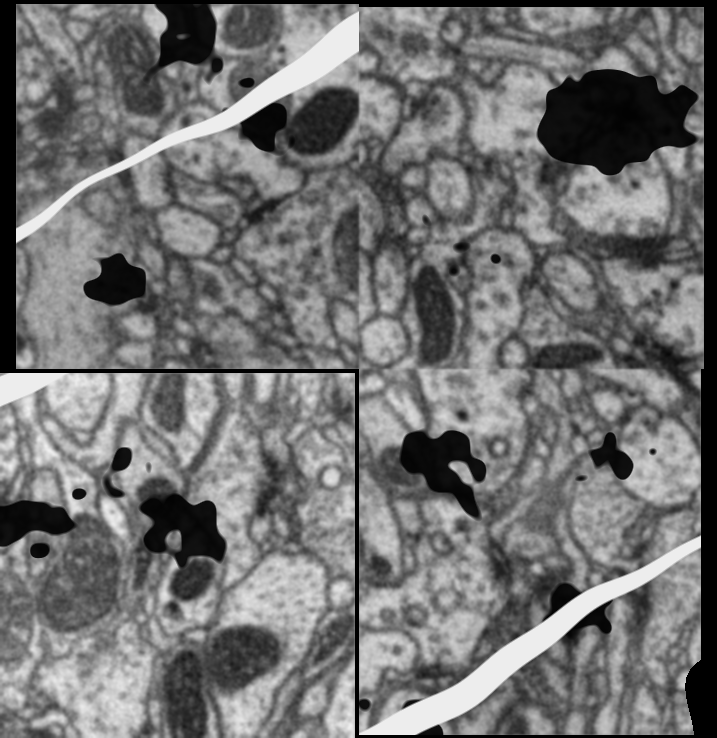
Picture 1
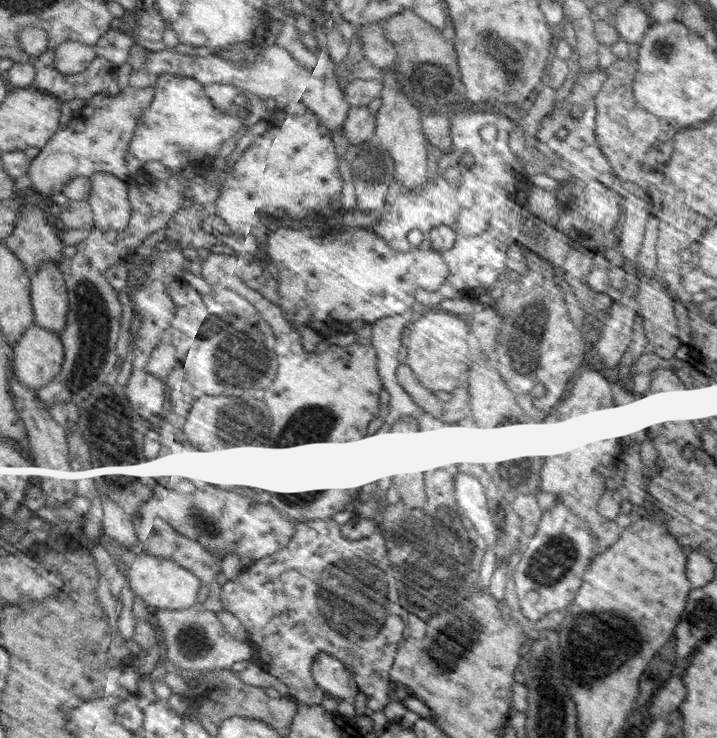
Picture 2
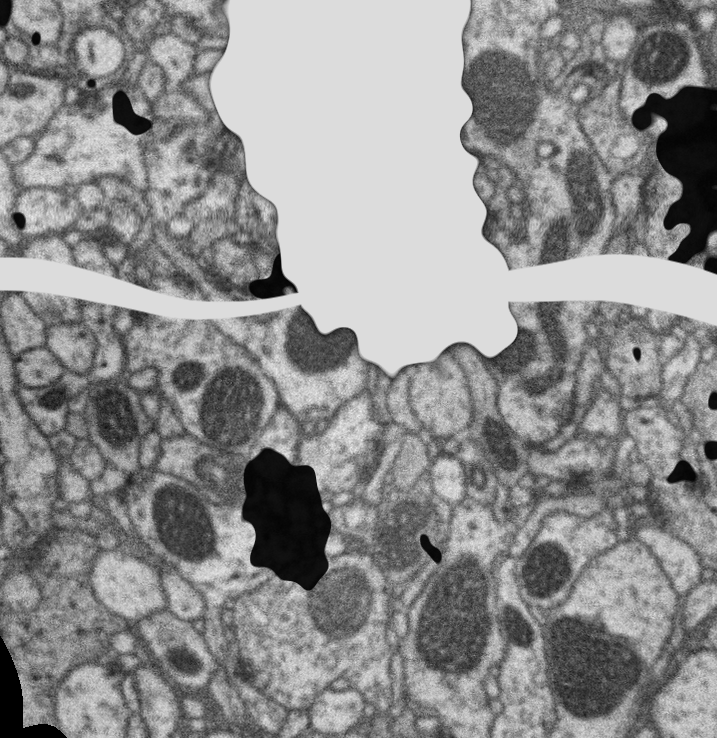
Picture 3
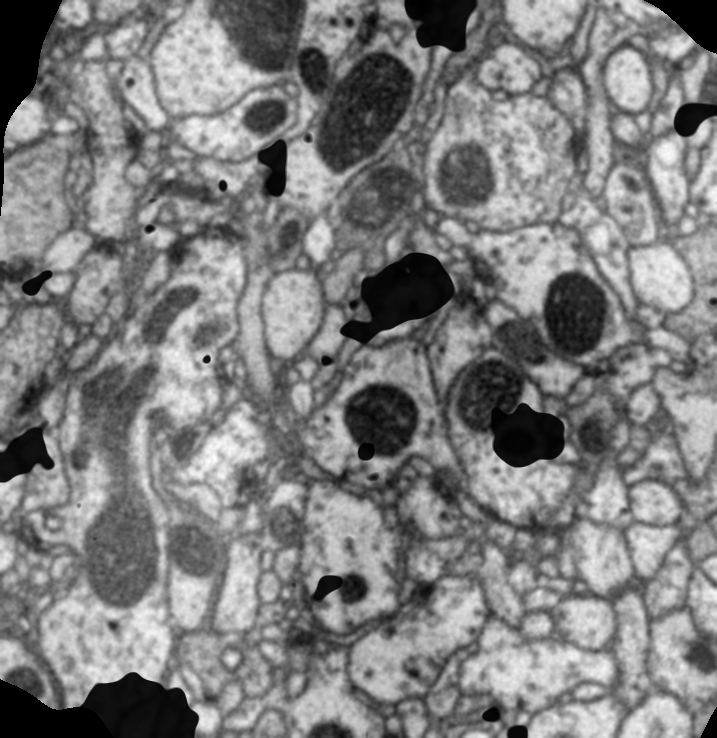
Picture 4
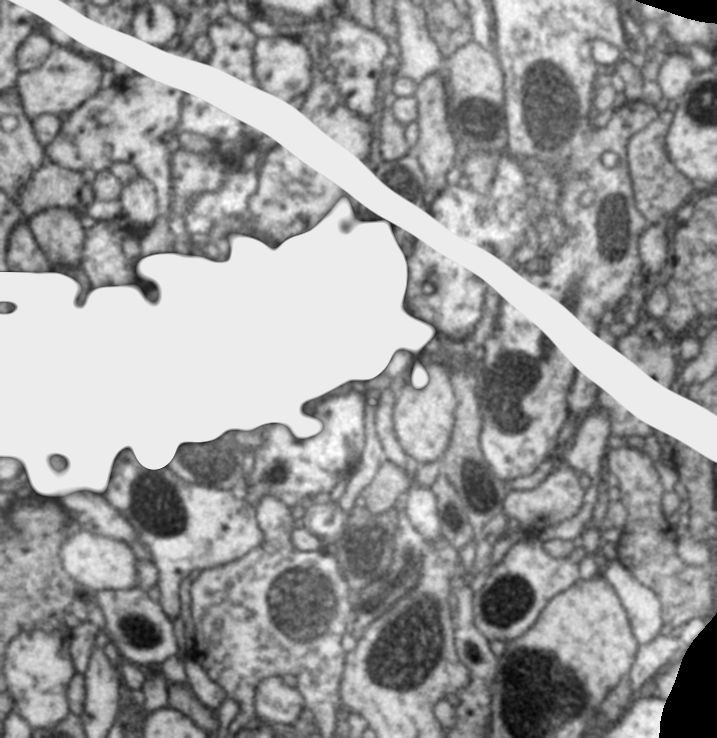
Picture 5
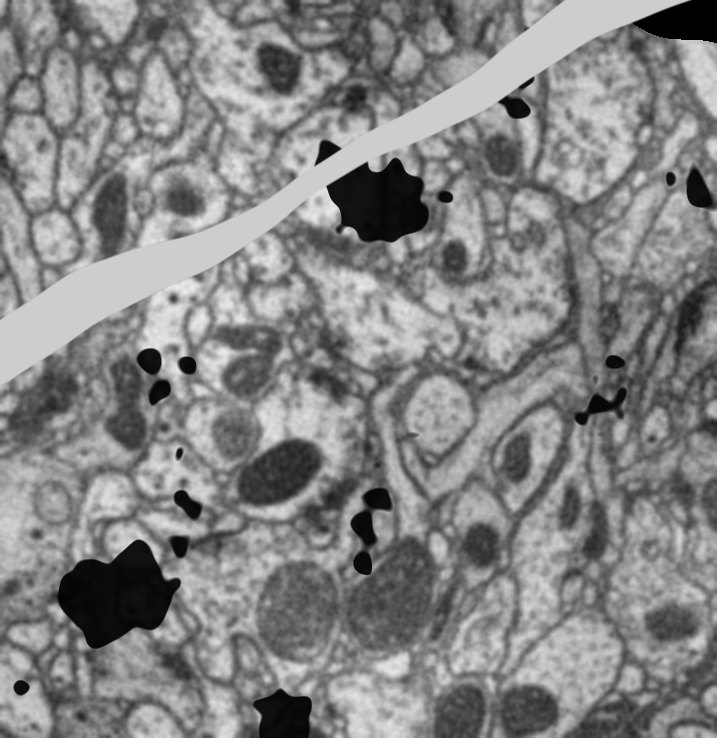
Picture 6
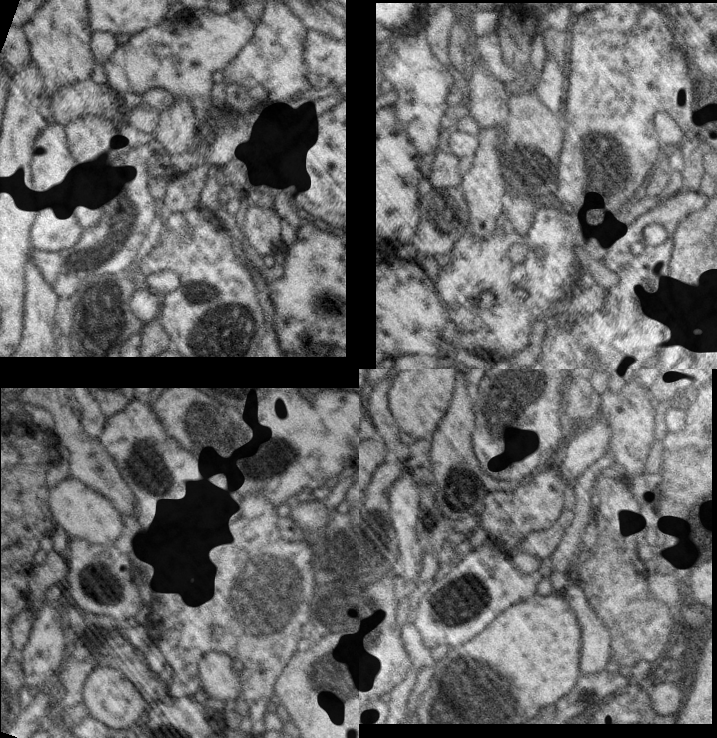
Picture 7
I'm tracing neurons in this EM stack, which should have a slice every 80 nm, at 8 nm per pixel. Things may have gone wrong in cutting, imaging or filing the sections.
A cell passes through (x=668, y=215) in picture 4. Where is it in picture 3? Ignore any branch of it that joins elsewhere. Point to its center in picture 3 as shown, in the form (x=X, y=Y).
(x=161, y=707)

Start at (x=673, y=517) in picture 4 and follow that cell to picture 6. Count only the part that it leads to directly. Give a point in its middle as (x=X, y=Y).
(x=55, y=239)

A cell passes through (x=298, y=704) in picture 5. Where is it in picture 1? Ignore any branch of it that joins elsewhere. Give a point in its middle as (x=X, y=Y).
(x=348, y=324)

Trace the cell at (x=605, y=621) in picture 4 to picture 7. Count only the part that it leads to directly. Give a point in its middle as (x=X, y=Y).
(x=83, y=98)

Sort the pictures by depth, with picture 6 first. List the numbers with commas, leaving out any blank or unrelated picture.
6, 1, 2, 7, 5, 3, 4

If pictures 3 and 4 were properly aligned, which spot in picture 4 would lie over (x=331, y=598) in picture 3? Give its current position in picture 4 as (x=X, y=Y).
(x=470, y=181)

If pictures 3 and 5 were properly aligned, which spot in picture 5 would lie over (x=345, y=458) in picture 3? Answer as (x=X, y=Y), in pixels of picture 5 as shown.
(x=324, y=461)

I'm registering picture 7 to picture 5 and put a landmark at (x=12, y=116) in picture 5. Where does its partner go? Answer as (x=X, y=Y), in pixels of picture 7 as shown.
(x=70, y=27)

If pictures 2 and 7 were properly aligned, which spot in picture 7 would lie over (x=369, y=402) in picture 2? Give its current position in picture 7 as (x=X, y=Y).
(x=342, y=452)

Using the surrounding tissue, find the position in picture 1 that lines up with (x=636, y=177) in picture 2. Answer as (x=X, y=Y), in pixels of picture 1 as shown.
(x=612, y=562)

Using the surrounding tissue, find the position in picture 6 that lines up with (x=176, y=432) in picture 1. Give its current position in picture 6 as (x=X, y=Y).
(x=519, y=474)

